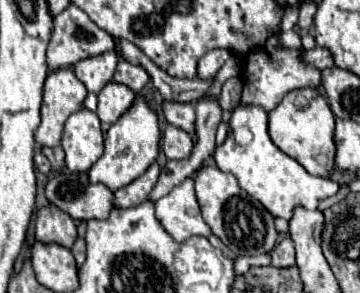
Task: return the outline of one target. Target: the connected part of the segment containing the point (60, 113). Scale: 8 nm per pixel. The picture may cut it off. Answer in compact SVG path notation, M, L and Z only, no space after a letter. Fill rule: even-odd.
M72 69L50 71L44 85L42 123L34 133L36 141L46 147L60 145L66 119L84 107L86 95L88 91L84 83L74 75Z

